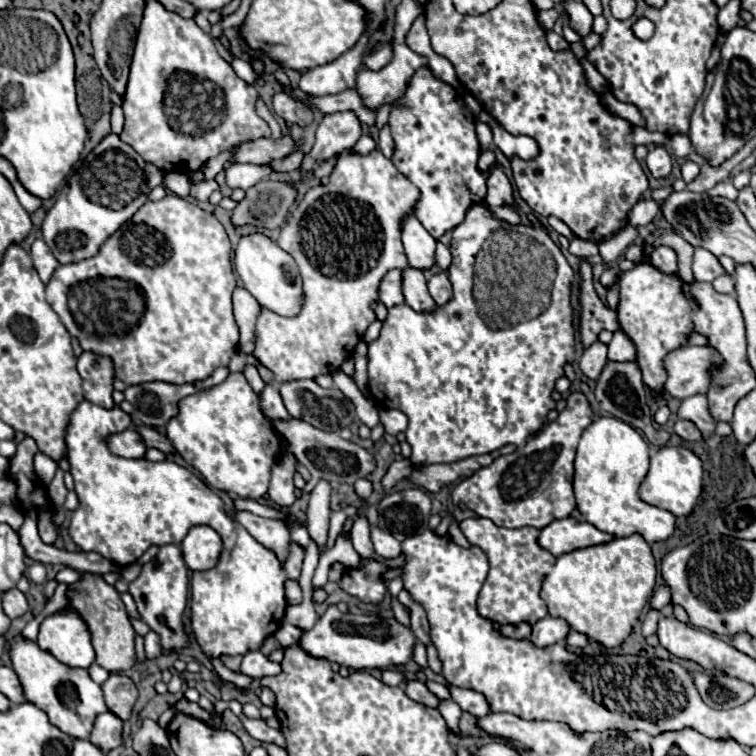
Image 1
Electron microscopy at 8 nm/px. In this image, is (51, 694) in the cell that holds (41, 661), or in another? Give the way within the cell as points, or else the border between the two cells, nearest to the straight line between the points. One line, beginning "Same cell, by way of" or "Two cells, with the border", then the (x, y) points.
Same cell, by way of (43, 678)

